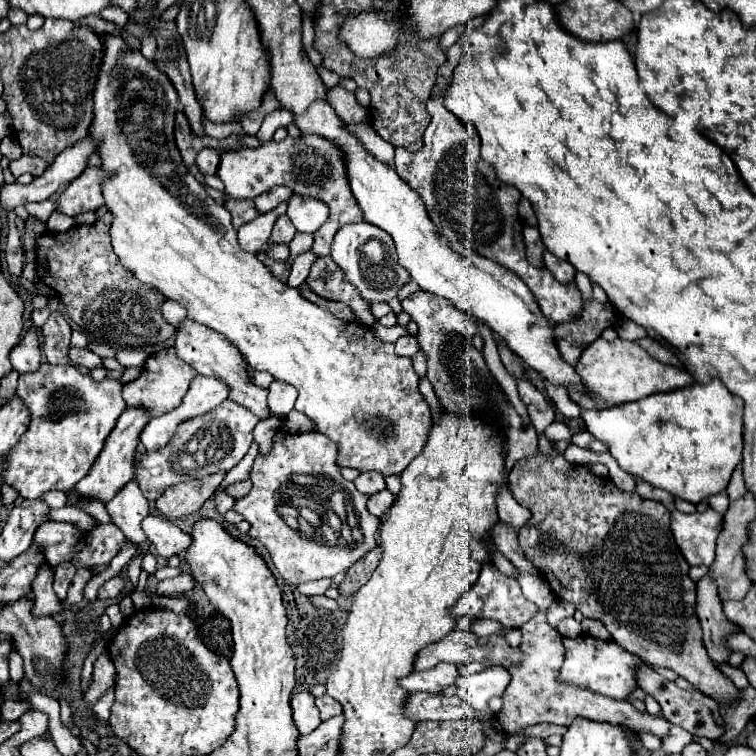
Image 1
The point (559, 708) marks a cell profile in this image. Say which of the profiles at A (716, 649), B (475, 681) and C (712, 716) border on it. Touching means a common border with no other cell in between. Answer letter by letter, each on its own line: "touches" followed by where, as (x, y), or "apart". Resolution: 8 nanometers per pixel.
A: apart
B: touches (509, 681)
C: touches (667, 718)

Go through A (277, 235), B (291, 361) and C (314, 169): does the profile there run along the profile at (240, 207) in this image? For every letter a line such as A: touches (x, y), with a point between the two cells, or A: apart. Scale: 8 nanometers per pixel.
A: apart
B: touches (230, 217)
C: touches (239, 199)

